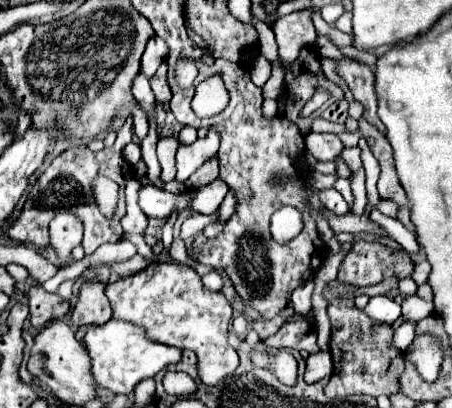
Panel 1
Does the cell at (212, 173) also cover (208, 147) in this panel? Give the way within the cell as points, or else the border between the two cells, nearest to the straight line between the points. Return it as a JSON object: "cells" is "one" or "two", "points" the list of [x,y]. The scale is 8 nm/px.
{"cells":"two","points":[[187,183],[190,176],[199,167],[202,167],[212,157],[215,157]]}

